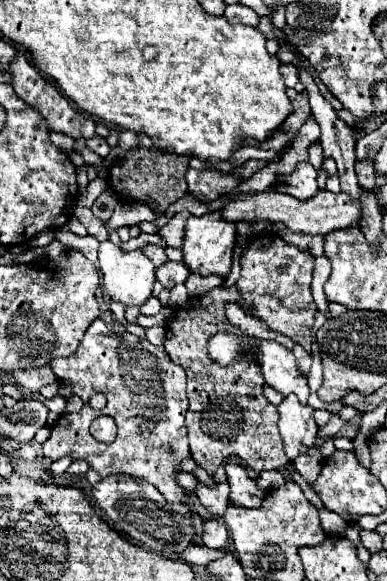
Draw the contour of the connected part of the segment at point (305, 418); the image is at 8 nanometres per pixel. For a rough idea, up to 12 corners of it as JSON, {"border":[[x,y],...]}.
{"border":[[281,401],[279,431],[293,461],[317,443],[313,407]]}

